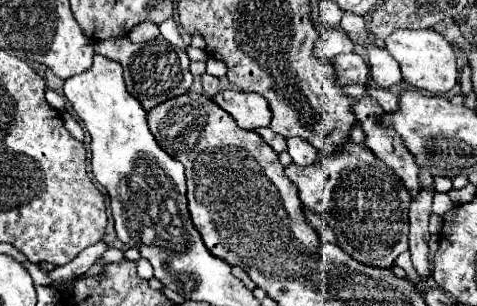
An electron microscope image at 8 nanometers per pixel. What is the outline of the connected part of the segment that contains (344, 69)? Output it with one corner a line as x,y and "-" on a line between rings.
356,52
336,56
332,66
336,70
336,78
340,84
366,84
368,82
370,70
368,70
364,58
358,56

